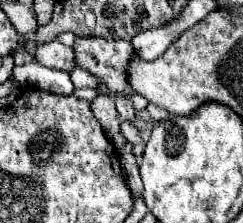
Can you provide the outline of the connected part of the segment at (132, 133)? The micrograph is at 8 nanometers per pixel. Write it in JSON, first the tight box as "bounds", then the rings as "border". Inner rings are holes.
{"bounds":[120,120,142,144],"border":[[[120,120],[120,132],[122,132],[122,136],[124,136],[128,142],[132,142],[132,144],[142,142],[138,128],[136,128],[136,126],[132,126],[128,120]]]}

